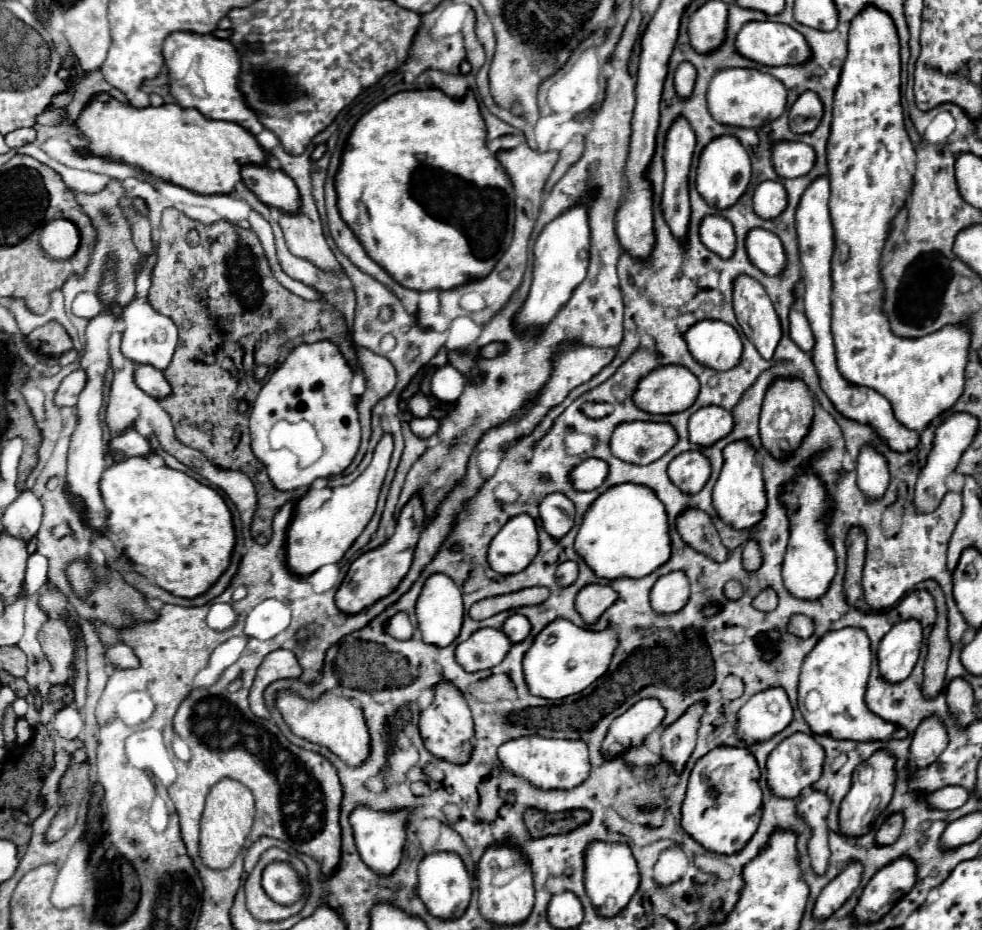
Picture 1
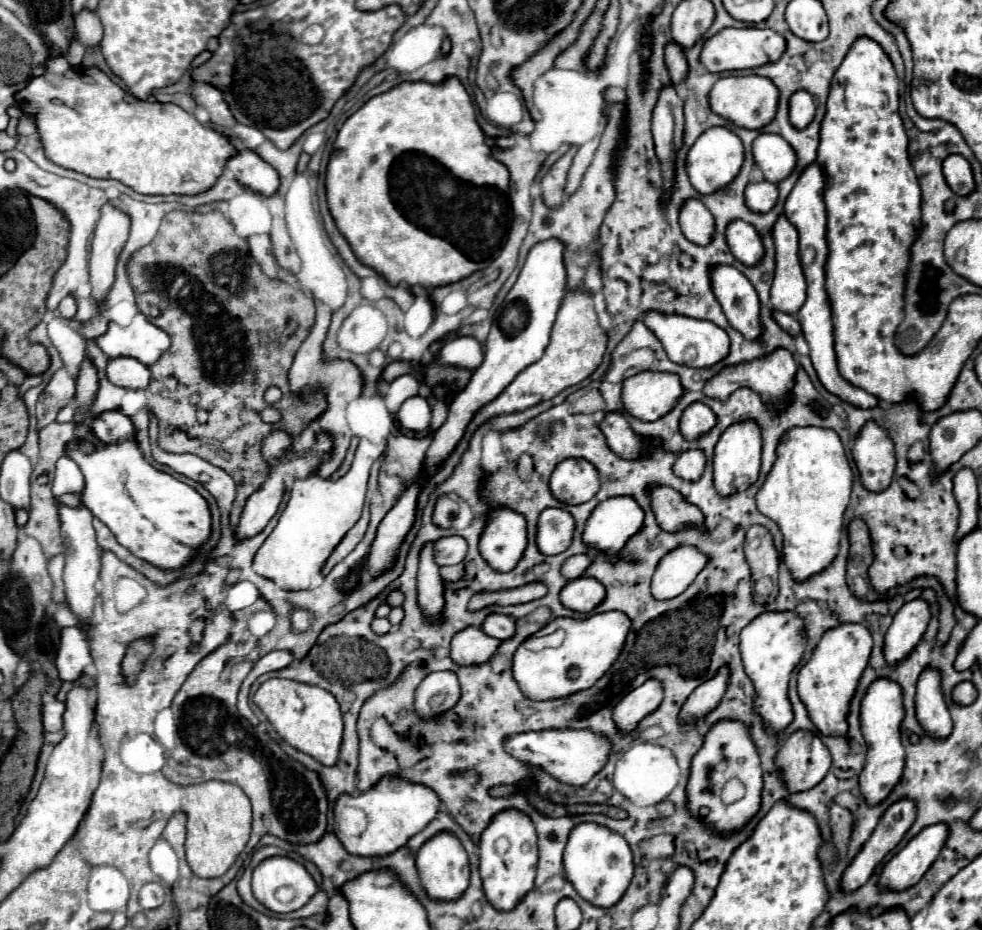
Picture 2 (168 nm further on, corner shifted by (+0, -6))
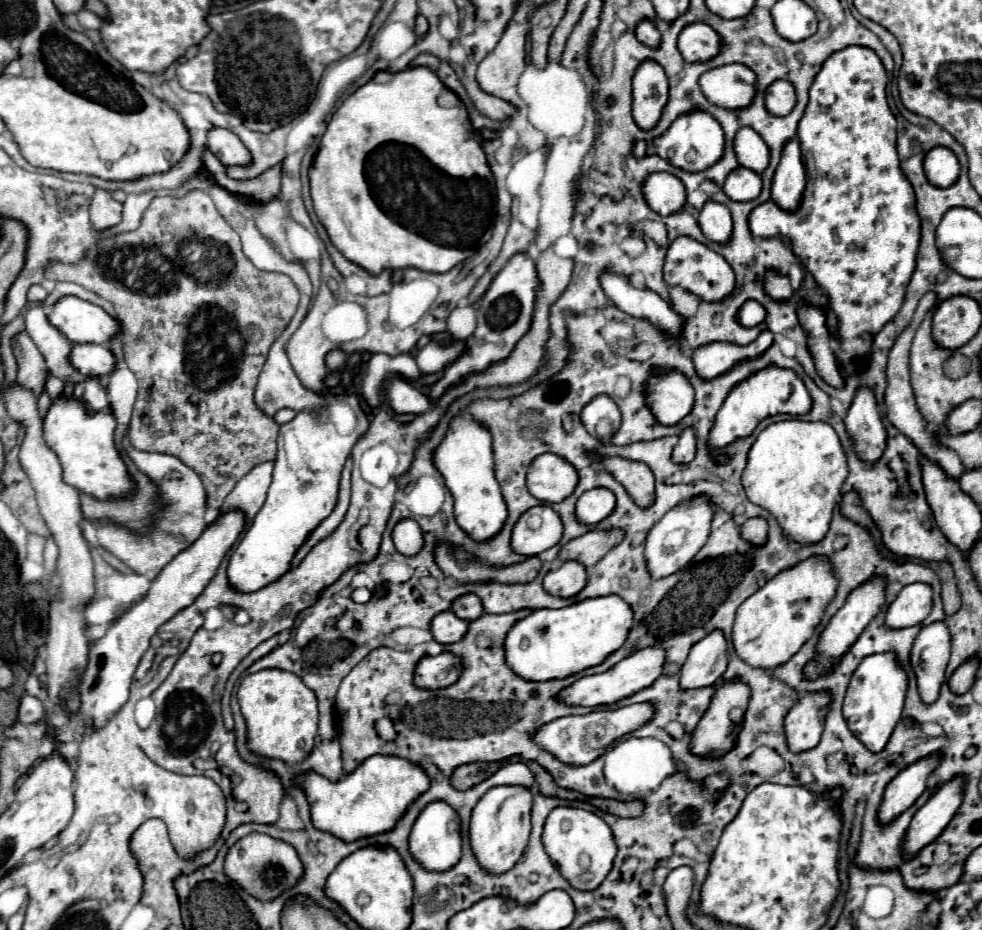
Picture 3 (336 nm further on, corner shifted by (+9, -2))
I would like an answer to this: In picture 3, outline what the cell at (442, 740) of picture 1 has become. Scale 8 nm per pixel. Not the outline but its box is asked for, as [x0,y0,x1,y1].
[414,653,462,689]

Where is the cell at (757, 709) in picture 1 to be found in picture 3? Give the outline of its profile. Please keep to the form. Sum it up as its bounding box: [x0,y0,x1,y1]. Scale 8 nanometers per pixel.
[732,557,838,669]

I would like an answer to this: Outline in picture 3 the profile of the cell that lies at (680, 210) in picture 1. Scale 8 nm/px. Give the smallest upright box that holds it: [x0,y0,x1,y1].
[632,59,668,131]

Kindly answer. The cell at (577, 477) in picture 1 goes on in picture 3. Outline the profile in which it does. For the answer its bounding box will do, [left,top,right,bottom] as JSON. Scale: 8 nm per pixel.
[526,453,576,503]

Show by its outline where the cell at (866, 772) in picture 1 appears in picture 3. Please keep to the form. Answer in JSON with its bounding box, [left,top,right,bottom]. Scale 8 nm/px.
[844,653,908,751]

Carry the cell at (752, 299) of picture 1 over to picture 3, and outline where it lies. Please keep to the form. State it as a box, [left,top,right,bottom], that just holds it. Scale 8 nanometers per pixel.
[662,235,736,301]

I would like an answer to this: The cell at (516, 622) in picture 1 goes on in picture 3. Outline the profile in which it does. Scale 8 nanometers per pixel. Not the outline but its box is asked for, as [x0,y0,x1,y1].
[450,593,484,621]

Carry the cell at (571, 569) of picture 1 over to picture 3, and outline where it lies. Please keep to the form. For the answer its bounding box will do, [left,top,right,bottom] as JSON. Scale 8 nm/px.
[560,529,624,567]

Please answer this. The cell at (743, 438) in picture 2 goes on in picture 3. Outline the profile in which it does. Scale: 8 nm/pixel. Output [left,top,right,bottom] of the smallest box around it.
[708,365,812,449]

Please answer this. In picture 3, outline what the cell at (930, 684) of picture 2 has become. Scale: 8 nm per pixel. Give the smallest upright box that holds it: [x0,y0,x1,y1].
[912,621,950,703]

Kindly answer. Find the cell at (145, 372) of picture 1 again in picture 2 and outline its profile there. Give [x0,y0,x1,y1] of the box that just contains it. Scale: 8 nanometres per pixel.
[107,357,151,391]

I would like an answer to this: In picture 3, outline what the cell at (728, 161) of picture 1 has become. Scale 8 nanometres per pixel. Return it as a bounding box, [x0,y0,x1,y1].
[648,111,724,171]

